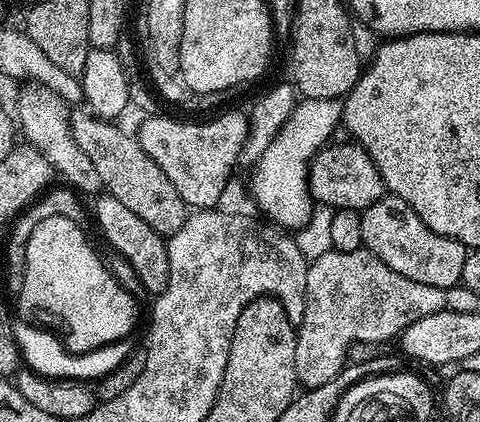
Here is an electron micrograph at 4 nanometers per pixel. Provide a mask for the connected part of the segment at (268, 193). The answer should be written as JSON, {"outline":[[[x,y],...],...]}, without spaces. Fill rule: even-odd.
{"outline":[[[302,98],[293,108],[291,117],[287,117],[283,129],[279,129],[275,141],[271,141],[263,157],[257,159],[252,168],[253,180],[249,183],[253,199],[262,211],[260,214],[270,224],[289,233],[307,226],[315,208],[313,195],[309,192],[309,163],[332,140],[342,123],[343,103],[339,99]]]}

